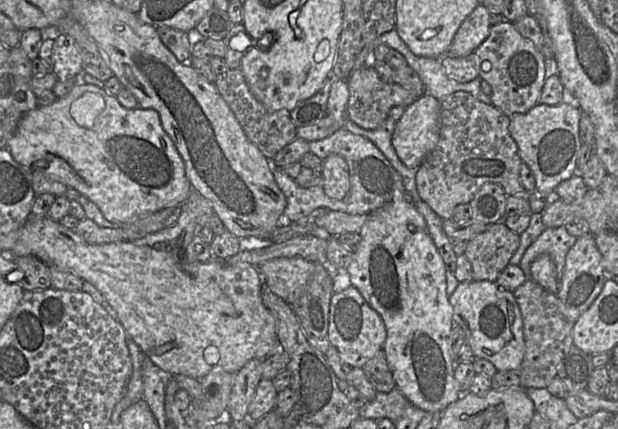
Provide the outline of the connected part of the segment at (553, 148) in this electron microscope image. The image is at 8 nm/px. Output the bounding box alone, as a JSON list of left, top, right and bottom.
[509,101,582,202]

